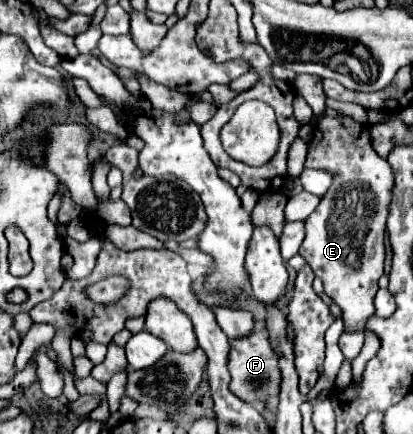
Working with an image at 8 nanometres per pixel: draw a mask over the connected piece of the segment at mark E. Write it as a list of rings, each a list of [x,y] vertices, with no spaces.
[[[336,114],[336,116],[324,116],[320,120],[320,124],[316,124],[314,132],[312,132],[312,140],[308,142],[308,158],[306,158],[306,168],[318,168],[318,170],[326,170],[334,176],[328,192],[322,196],[318,208],[306,218],[306,238],[300,246],[300,256],[312,266],[314,274],[322,278],[324,282],[324,292],[342,308],[342,320],[344,320],[344,326],[346,326],[346,332],[354,332],[354,330],[360,330],[364,328],[364,322],[374,314],[374,296],[378,292],[378,280],[380,276],[384,274],[384,234],[386,234],[386,218],[388,218],[388,202],[392,202],[392,168],[388,166],[388,160],[380,158],[374,150],[372,150],[372,140],[370,140],[370,134],[368,134],[368,126],[362,124],[362,122],[356,122],[352,116],[344,116],[344,114]]]

